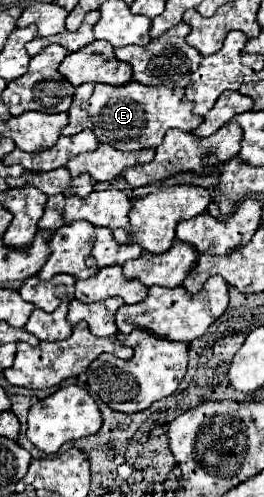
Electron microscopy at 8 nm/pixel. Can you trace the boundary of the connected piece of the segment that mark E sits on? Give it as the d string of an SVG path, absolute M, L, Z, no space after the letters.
M128 81L120 87L98 83L94 85L94 93L84 107L92 119L92 131L100 143L108 143L120 151L138 151L156 149L166 131L172 127L180 131L192 131L204 121L192 113L194 103L186 101L184 96L185 89L180 87L148 86L138 81Z

